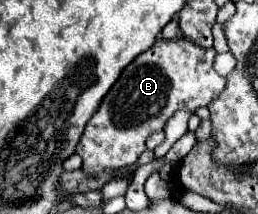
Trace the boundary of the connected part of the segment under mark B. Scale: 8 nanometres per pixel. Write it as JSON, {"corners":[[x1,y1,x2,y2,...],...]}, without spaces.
{"corners":[[185,37,163,39,141,53,119,77,119,81,105,95,99,111,87,123,85,133,77,145,83,157,83,171,95,175,99,171,113,171,133,167,145,151,145,139,161,131,165,121,179,109,195,111,207,107,225,87,225,77,213,69,215,49,203,49]]}

